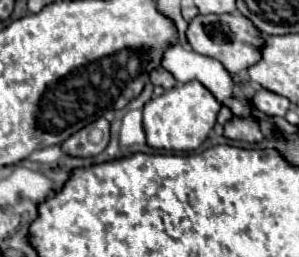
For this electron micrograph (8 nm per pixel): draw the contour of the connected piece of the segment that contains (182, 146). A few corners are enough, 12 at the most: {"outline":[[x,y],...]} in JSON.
{"outline":[[197,80],[143,108],[147,146],[197,150],[221,104]]}

